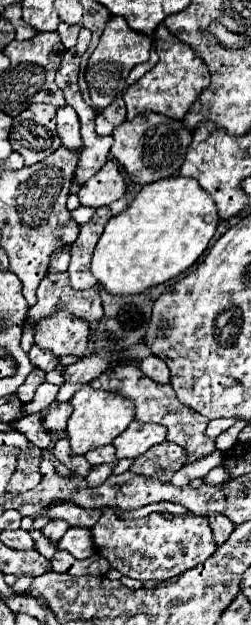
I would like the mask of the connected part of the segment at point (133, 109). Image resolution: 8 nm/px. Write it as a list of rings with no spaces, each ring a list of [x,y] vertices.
[[[162,24],[154,30],[154,44],[156,44],[160,62],[144,78],[140,78],[136,84],[132,84],[124,94],[128,120],[132,120],[134,116],[138,116],[146,110],[164,114],[174,120],[182,120],[184,114],[188,112],[190,104],[210,84],[210,72],[208,72],[206,64],[194,54],[194,50],[188,44],[180,42],[176,36],[172,36]]]

